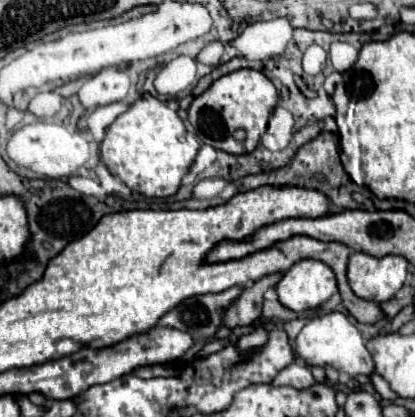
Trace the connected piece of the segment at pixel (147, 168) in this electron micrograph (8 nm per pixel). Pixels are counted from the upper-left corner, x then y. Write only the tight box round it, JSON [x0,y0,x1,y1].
[100,94,198,198]

